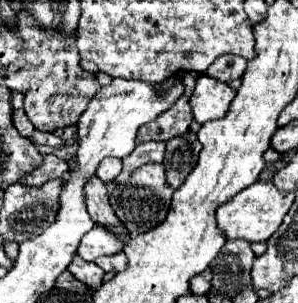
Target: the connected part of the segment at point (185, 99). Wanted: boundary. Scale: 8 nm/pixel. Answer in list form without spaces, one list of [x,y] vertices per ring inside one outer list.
[[[183,72],[177,76],[177,80],[183,82],[185,92],[181,94],[181,98],[165,112],[161,112],[155,120],[151,120],[149,124],[143,124],[137,132],[135,144],[143,144],[149,140],[155,142],[167,142],[175,136],[183,136],[189,130],[189,124],[193,120],[191,114],[191,106],[189,106],[189,98],[193,94],[195,82],[201,76],[201,72]]]

